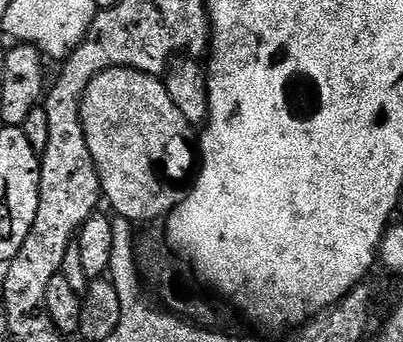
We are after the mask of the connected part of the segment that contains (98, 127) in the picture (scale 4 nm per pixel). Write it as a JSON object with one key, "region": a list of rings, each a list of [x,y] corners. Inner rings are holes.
{"region":[[[137,69],[102,71],[84,88],[84,96],[80,98],[80,122],[86,135],[86,147],[90,147],[90,155],[100,176],[103,200],[112,204],[111,212],[115,216],[125,217],[134,223],[152,221],[155,217],[165,218],[180,204],[190,188],[189,178],[193,176],[198,161],[195,156],[164,161],[164,156],[174,156],[180,149],[176,141],[190,136],[194,129],[170,99],[159,76]]]}

